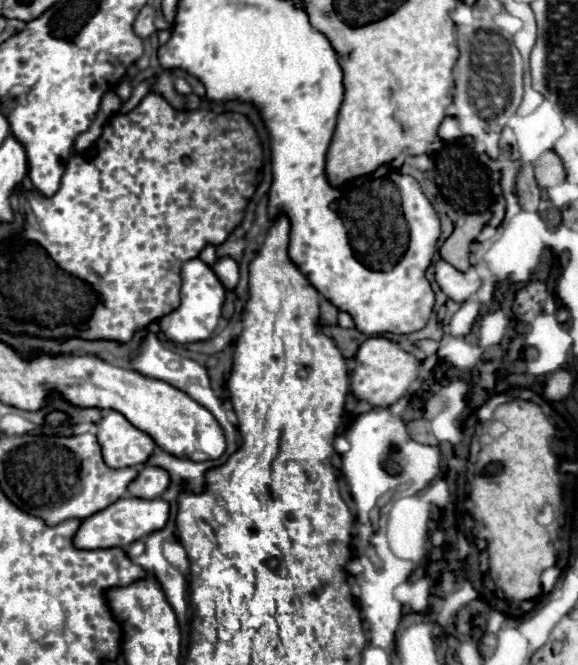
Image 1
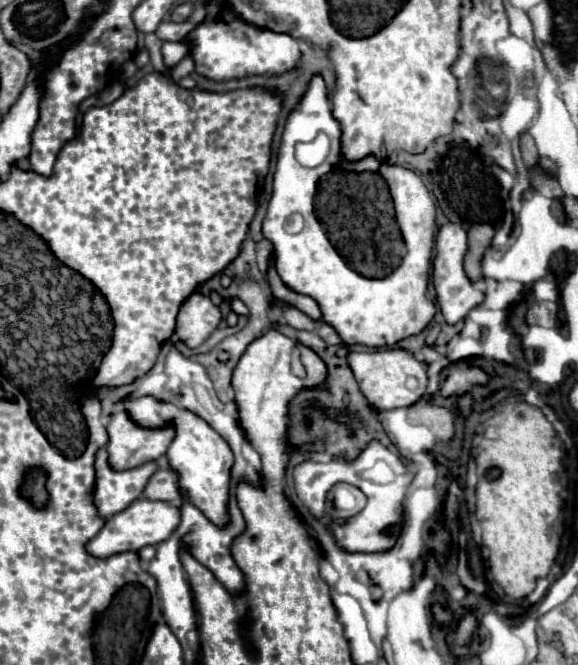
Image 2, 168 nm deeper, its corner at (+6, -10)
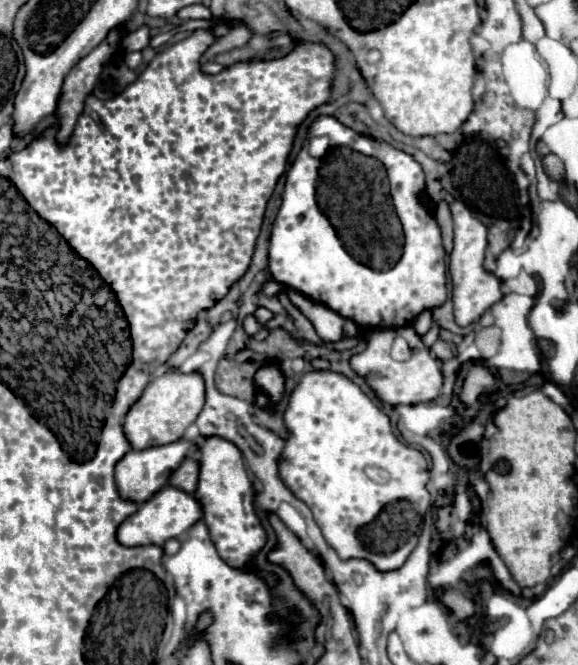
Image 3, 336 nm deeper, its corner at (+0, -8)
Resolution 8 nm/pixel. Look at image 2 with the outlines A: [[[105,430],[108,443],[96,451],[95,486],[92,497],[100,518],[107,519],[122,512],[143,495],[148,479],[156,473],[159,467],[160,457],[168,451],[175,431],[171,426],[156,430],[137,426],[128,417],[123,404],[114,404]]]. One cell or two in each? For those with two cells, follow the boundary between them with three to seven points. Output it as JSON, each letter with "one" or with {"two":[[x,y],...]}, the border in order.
{"A":{"two":[[105,447],[107,461],[115,470],[130,469],[145,461],[156,460],[158,462]]}}

